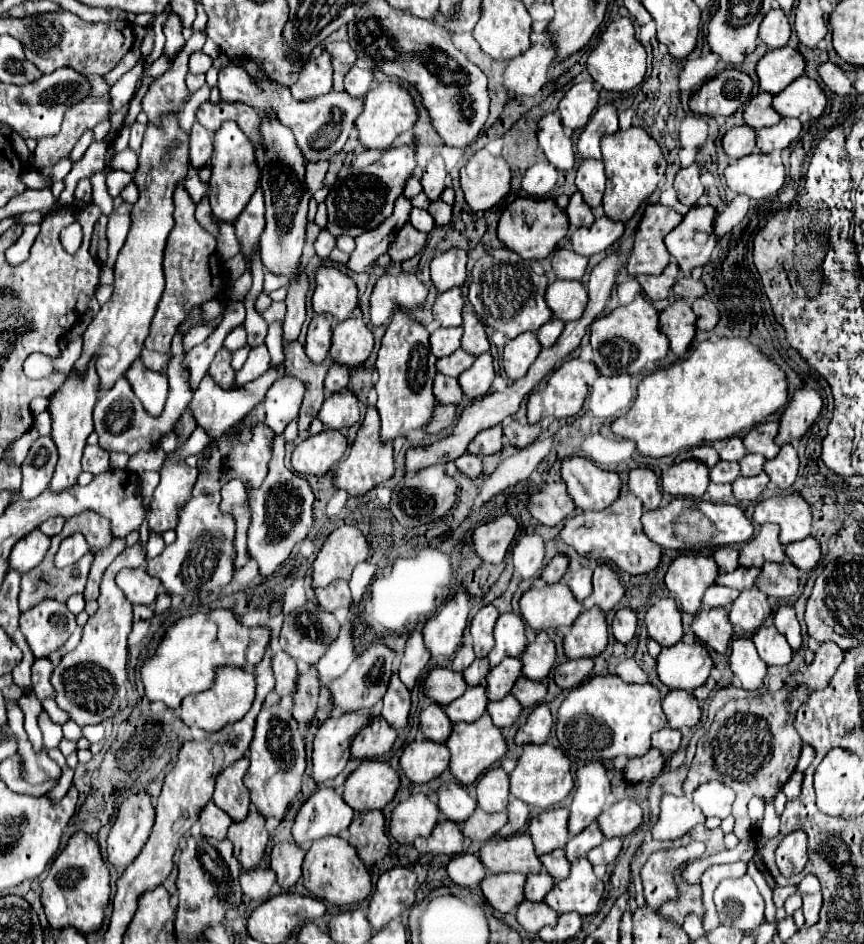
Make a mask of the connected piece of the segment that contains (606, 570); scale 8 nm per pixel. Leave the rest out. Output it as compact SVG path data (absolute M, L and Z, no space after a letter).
M598 565L594 569L594 591L590 597L582 601L584 609L600 607L602 611L610 611L618 605L618 601L624 597L624 587L618 581L618 573L610 565Z

